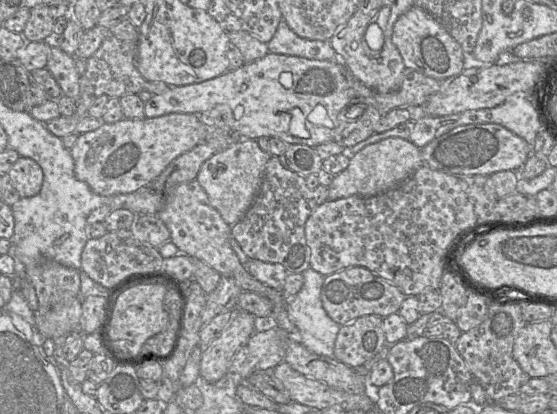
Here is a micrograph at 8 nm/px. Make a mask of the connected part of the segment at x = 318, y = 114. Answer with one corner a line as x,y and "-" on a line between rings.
268,52
260,59
245,63
235,70
226,71
213,79
183,86
171,86
168,91
153,95
145,103
144,112
147,118
154,118
172,113
201,114
220,104
227,104
232,110
236,106
243,106
244,113
240,120
233,123
232,131
242,139
277,137
288,144
316,147
333,141
340,111
355,98
350,77
351,74
339,59
314,60

